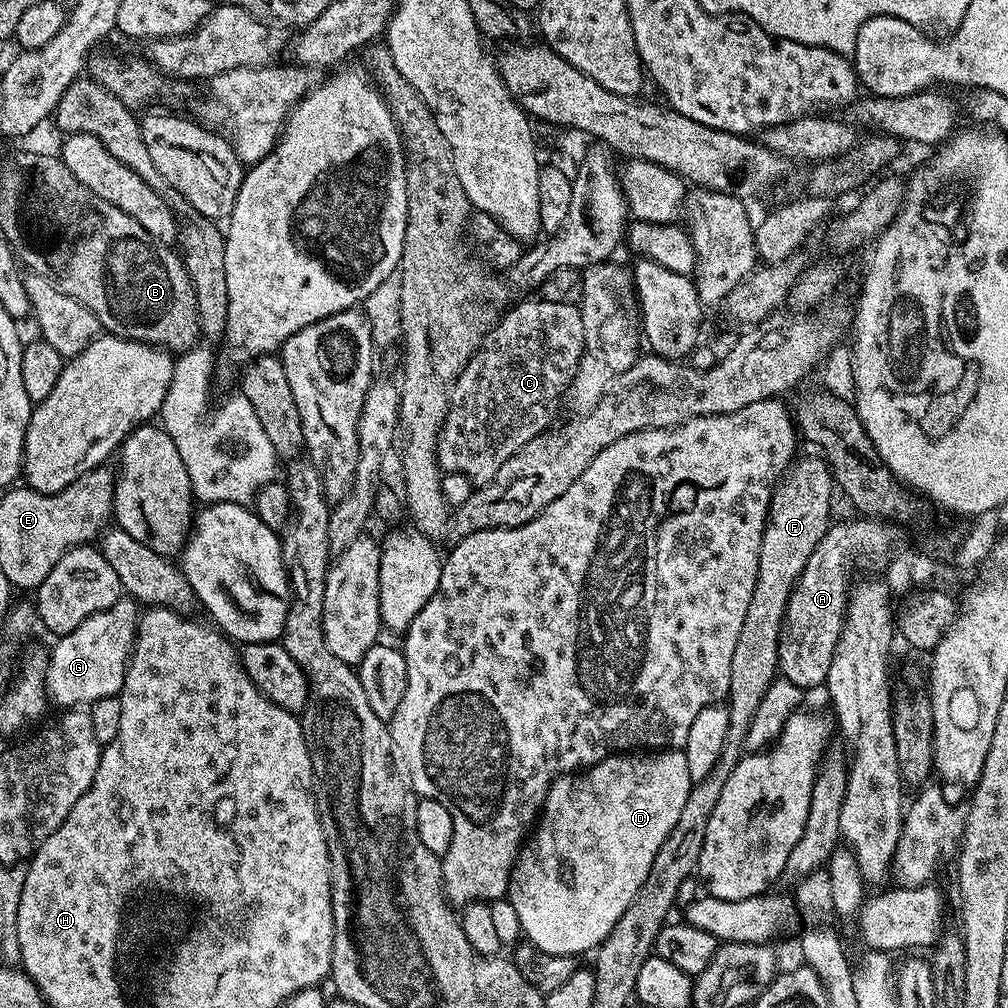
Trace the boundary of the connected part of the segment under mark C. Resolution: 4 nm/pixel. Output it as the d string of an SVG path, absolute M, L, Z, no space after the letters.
M524 298L521 300L524 300L521 302L521 304L516 304L513 306L512 309L509 310L508 313L501 315L499 317L498 323L495 325L494 331L485 339L483 345L481 348L473 354L473 356L470 358L470 362L465 366L462 371L460 371L460 377L457 378L457 380L451 385L450 388L450 403L448 405L448 413L446 414L446 418L444 419L444 427L440 429L440 439L436 442L436 460L440 463L441 469L445 473L451 473L451 472L457 472L460 475L465 475L466 478L468 478L470 481L472 481L473 485L479 486L482 484L488 484L492 481L494 478L494 474L498 474L498 470L502 465L507 462L511 456L519 450L522 446L526 446L529 444L534 437L541 435L545 431L546 425L544 423L547 422L548 419L552 416L552 407L555 406L556 403L560 400L560 395L567 393L569 391L569 384L572 381L572 378L576 372L577 366L579 366L579 360L582 358L584 354L584 338L583 338L583 326L582 326L582 314L580 313L579 307L574 304L563 304L562 302L550 302L549 300L545 300L543 298L535 298L536 300L526 300L530 298Z

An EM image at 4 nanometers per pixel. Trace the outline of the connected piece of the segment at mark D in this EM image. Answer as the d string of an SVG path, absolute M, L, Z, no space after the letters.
M648 750L643 754L617 754L607 756L602 762L592 765L591 768L581 771L579 774L565 774L557 776L548 787L548 793L544 799L544 807L540 810L538 823L534 831L527 837L526 843L521 847L520 855L516 857L512 865L512 877L508 879L509 900L518 914L520 931L523 939L532 944L538 951L548 955L579 957L579 952L591 953L599 948L600 943L614 930L614 922L622 918L626 906L634 902L634 894L646 882L646 874L650 874L650 866L654 862L654 854L666 842L670 830L674 830L674 822L678 822L682 815L682 806L686 806L686 798L690 794L693 781L690 778L690 766L686 766L686 754L682 750Z

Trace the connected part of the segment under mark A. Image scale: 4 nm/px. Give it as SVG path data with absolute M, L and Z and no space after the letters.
M855 518L856 520L844 520L839 524L839 522L833 523L826 530L826 534L822 538L822 542L818 542L818 546L814 546L814 554L810 554L810 562L806 562L806 570L802 570L802 574L798 578L798 582L794 586L794 590L790 594L790 602L786 606L786 614L784 615L784 621L780 627L780 666L779 671L782 676L788 679L803 690L809 690L809 688L816 688L827 681L828 675L830 674L830 662L834 658L834 650L838 646L838 638L842 634L844 629L844 616L848 613L848 594L854 583L854 575L852 576L852 571L855 570L859 564L881 564L881 566L887 565L889 563L890 557L894 552L894 545L892 546L892 532L887 523L883 519L877 518Z

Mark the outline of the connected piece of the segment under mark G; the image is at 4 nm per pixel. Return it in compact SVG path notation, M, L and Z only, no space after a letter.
M121 598L114 606L98 614L90 614L82 626L70 630L70 634L55 641L52 653L47 653L48 669L44 675L44 688L48 691L49 701L53 705L61 704L61 709L72 710L77 706L91 706L96 700L107 696L119 696L124 685L124 671L128 668L128 658L132 655L132 644L136 640L136 622L138 608L131 599Z

